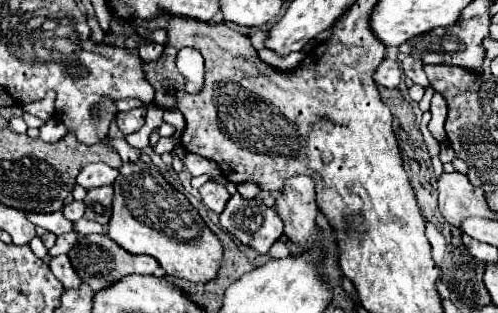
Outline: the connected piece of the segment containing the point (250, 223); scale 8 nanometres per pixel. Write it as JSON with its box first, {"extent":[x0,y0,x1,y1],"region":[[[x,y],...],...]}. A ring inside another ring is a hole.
{"extent":[220,193,282,253],"region":[[[240,193],[232,195],[226,203],[226,209],[220,213],[220,225],[258,253],[268,253],[272,243],[282,235],[278,213],[256,199],[248,201],[240,197]]]}

